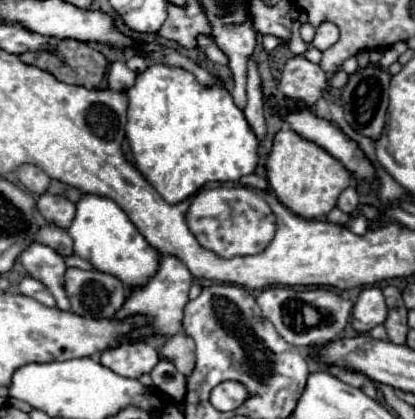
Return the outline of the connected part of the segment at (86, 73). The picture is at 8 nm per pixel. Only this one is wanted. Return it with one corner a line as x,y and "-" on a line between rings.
61,40
57,44
57,54
47,52
25,52
19,58
25,64
47,70
59,82
81,84
87,90
93,90
103,80
107,60
101,52
89,48
85,42

